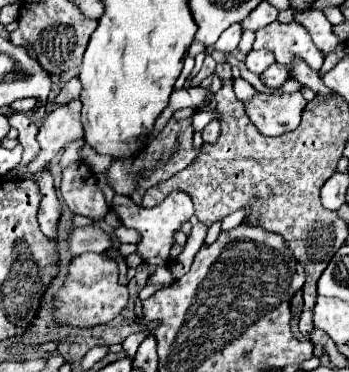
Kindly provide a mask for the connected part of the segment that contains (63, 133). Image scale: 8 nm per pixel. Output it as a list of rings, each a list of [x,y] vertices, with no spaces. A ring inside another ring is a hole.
[[[73,99],[67,105],[57,107],[51,111],[37,135],[37,141],[41,145],[41,153],[35,161],[29,163],[29,171],[39,171],[45,163],[49,163],[59,151],[63,151],[69,143],[85,139],[85,129],[81,123],[81,99]]]

